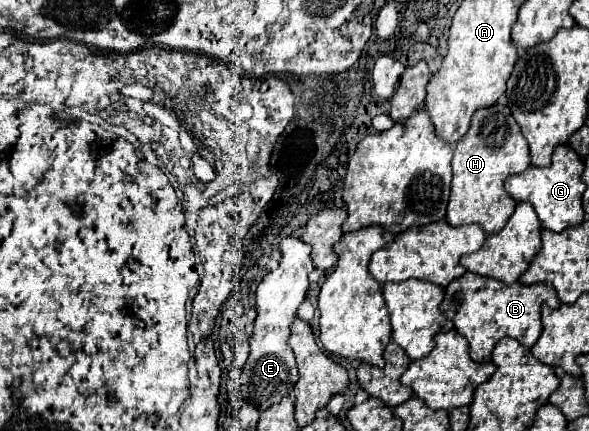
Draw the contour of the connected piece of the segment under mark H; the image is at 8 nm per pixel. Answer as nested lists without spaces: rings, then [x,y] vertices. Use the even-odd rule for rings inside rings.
[[[500,103],[478,109],[472,117],[468,133],[456,143],[454,149],[452,157],[454,177],[452,177],[452,193],[448,201],[446,221],[454,227],[478,223],[486,233],[498,233],[516,209],[516,201],[504,191],[504,179],[508,175],[524,171],[528,165],[530,165],[528,143],[518,123],[512,119],[510,111],[506,109],[506,113],[502,113]]]

